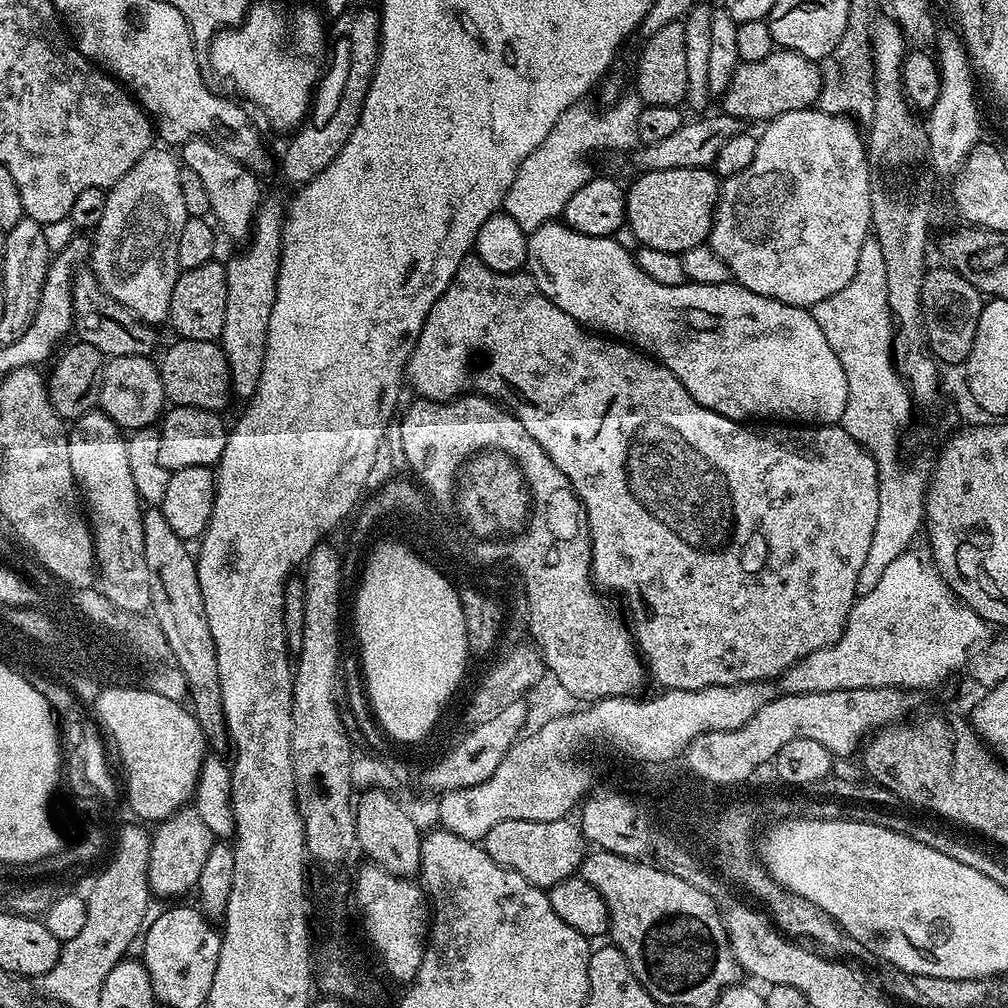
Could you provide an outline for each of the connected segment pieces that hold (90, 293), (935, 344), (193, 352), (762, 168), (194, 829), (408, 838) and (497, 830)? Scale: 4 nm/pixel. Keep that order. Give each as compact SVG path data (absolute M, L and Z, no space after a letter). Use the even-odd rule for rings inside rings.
M80 270L72 277L72 319L74 332L79 343L89 344L98 349L106 358L114 356L153 355L156 348L157 329L145 320L138 320L122 302L110 298L102 290L98 278L91 270Z
M939 266L925 271L922 282L920 309L924 315L924 330L928 338L928 348L941 365L963 365L974 346L974 334L978 330L978 318L986 303L985 297L962 274L953 268Z
M177 339L175 343L158 360L165 401L178 408L201 408L219 413L220 408L226 407L228 400L233 399L230 366L224 349L214 340Z
M813 106L802 110L790 110L790 114L776 116L763 125L764 133L759 133L758 150L754 150L754 162L746 166L738 174L727 177L720 189L720 203L716 206L716 219L712 221L710 243L714 254L726 262L732 271L732 280L754 294L762 294L771 300L777 300L790 306L812 309L822 298L830 298L830 294L838 294L845 286L850 286L854 274L860 268L860 251L870 238L872 215L870 214L870 186L872 185L872 169L868 167L868 149L865 137L855 119L847 115L832 116Z
M185 806L168 819L159 821L155 828L151 833L152 846L148 867L148 886L151 895L156 898L162 898L158 896L184 896L191 888L193 891L199 885L202 866L206 866L206 858L210 858L210 850L214 843L210 826L206 826L206 822L202 822L202 818L198 818L195 807Z
M365 788L355 797L356 842L371 863L395 876L412 878L420 871L422 832L411 821L407 807L400 805L396 798L381 788Z
M568 818L554 822L498 822L498 826L493 826L484 835L482 847L488 851L490 858L494 858L494 862L504 868L513 868L534 887L545 890L577 875L586 855L584 833L580 831L579 823Z

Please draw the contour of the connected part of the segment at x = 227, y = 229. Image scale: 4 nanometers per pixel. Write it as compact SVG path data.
M203 136L187 140L179 149L178 156L183 167L194 170L198 174L198 178L202 178L202 187L206 190L206 198L210 198L212 207L210 216L218 225L219 231L223 235L225 232L232 240L247 241L248 237L252 235L256 212L262 203L260 184L256 181L259 180L257 173L242 162L230 158L230 154L218 150L218 146L214 146L214 142L205 140Z

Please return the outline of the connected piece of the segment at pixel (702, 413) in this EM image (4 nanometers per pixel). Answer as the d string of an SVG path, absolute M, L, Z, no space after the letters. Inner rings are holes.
M475 254L469 255L468 259L462 262L462 266L458 266L450 286L442 294L442 298L438 298L438 302L434 302L434 306L422 326L422 334L418 334L418 342L408 359L406 380L410 388L412 384L413 390L416 391L415 395L425 400L454 400L461 393L464 393L486 396L489 400L495 400L503 404L512 415L517 416L522 422L522 426L526 426L526 432L530 434L530 438L534 438L538 442L538 446L542 446L542 450L546 450L546 454L550 454L550 462L554 462L554 466L558 466L558 470L562 470L562 474L568 480L569 488L580 499L588 515L588 529L592 539L593 581L601 589L609 588L610 591L617 592L618 595L625 596L628 599L628 608L632 611L630 631L651 679L653 676L661 684L659 686L661 689L702 690L703 688L714 688L716 686L772 682L783 676L799 660L806 659L814 650L822 650L826 646L836 644L838 638L844 633L850 610L858 599L856 591L858 574L862 574L862 566L866 562L866 554L870 554L870 542L874 538L874 526L878 523L878 470L876 469L876 463L870 453L858 441L850 438L850 434L846 434L844 427L793 426L788 422L760 422L755 425L757 428L748 428L752 426L738 420L726 418L722 414L718 414L714 410L699 404L690 394L690 390L686 390L686 386L682 386L682 382L678 382L676 375L665 364L660 363L658 360L653 360L651 356L637 350L627 342L617 342L615 339L605 338L595 331L586 331L585 325L579 324L574 318L570 318L570 314L566 314L566 310L562 310L550 298L546 298L546 294L542 294L538 282L534 282L534 278L527 271L499 272L498 270L490 270L490 266L486 266L486 262L482 262L480 257Z

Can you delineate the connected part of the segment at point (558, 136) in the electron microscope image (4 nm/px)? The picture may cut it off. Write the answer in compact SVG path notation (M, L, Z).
M635 94L624 96L617 104L610 105L605 112L595 112L586 105L587 103L581 102L566 109L562 118L558 118L558 122L554 122L554 130L550 130L550 134L546 134L542 146L538 146L538 150L534 150L534 154L530 154L530 158L526 158L526 162L522 162L522 166L518 166L518 174L514 174L514 186L510 186L502 210L507 216L514 218L514 222L518 222L518 226L522 226L524 232L533 232L538 230L538 226L551 224L557 218L563 217L566 202L570 202L571 196L576 191L582 190L582 186L586 186L586 182L594 175L594 169L588 165L588 156L604 151L626 151L625 153L627 153L640 144L638 114L642 101L639 96Z

